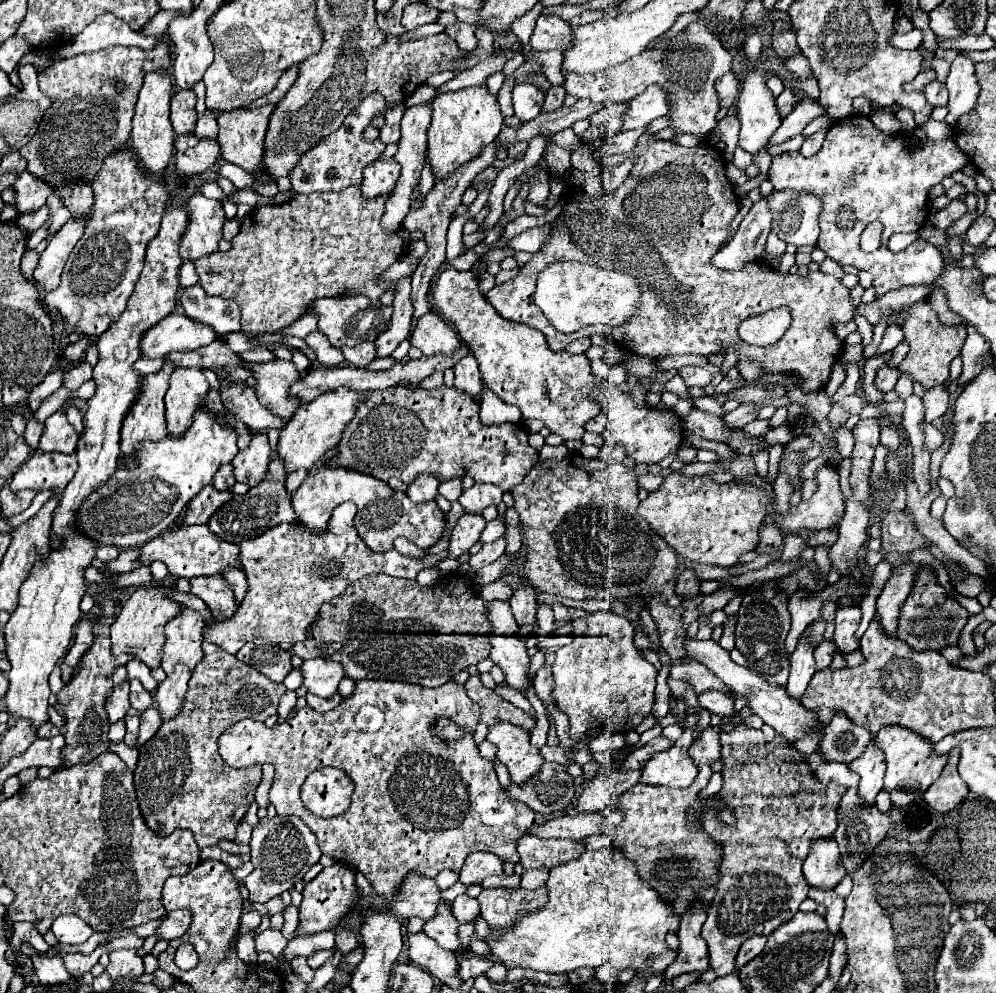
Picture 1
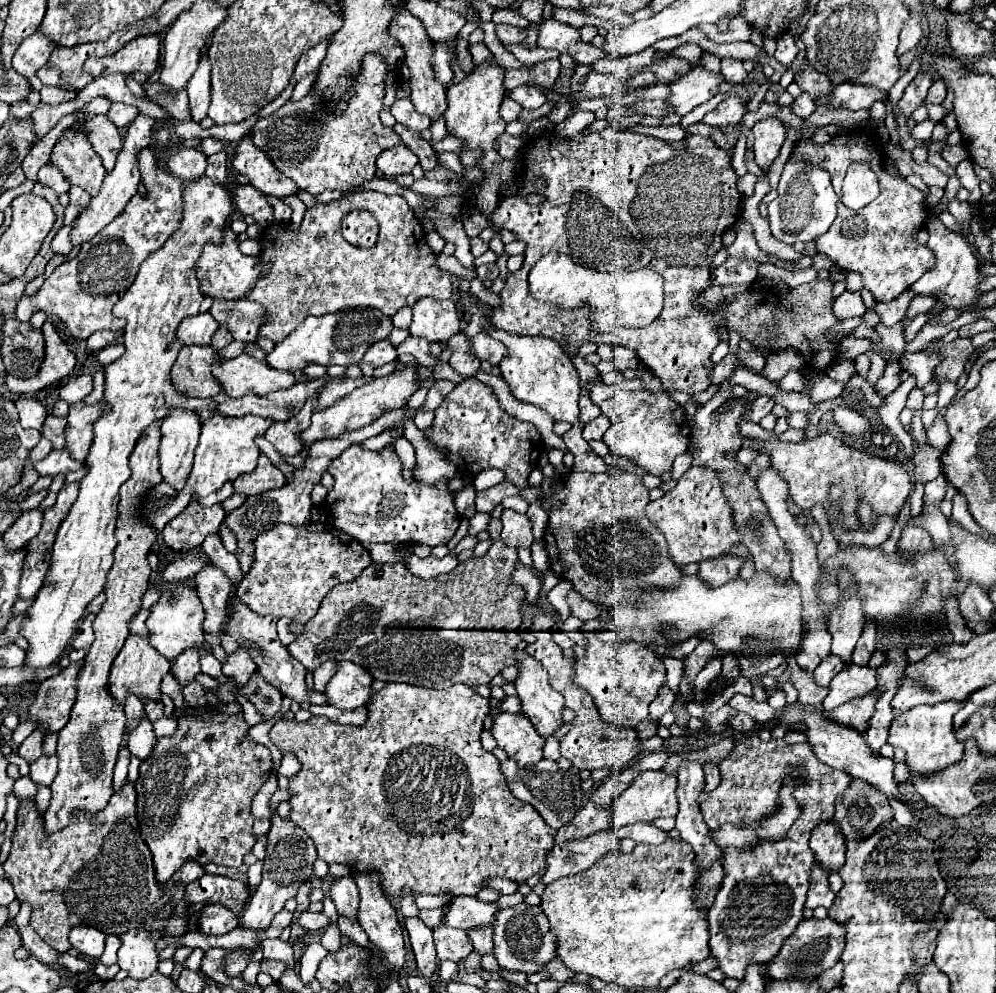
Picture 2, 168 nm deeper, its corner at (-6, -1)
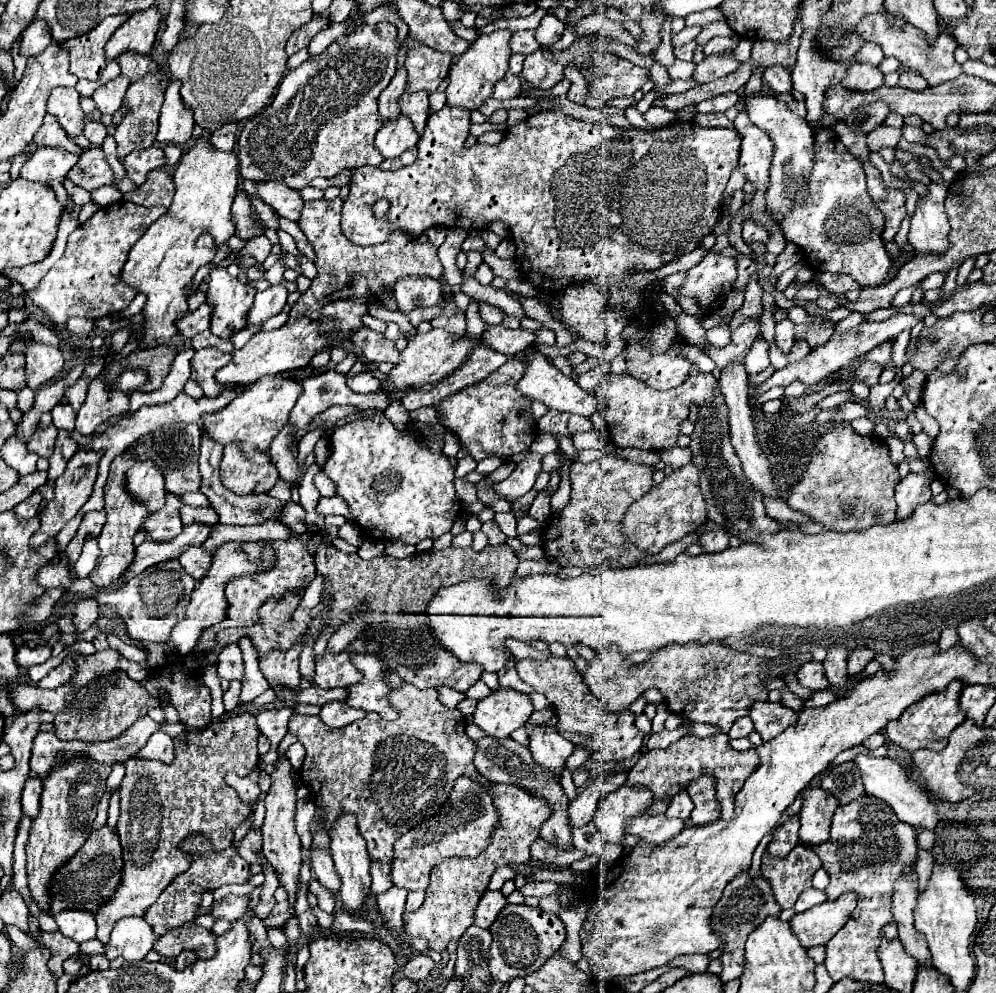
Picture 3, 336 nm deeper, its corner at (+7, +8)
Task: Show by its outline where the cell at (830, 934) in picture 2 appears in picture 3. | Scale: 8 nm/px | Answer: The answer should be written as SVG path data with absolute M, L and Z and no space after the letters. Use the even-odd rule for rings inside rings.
M844 894L840 900L824 902L796 914L790 920L790 928L804 948L824 946L844 926L844 920L848 920L848 912L852 912L852 908L856 908L856 896Z

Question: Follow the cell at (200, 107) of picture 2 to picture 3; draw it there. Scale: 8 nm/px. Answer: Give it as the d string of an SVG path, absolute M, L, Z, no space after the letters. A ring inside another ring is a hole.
M172 80L166 90L166 96L164 96L160 128L158 128L158 136L156 136L156 140L162 144L166 144L166 142L184 144L192 136L194 116L192 116L192 108L188 108L184 104L184 100L180 96L180 88L182 88L182 82Z

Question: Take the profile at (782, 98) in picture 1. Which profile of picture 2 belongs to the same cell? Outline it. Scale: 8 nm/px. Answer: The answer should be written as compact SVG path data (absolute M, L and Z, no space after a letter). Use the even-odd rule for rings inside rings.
M803 93L801 97L797 97L795 101L793 101L793 105L791 105L791 111L797 115L797 117L801 117L801 119L807 119L813 111L815 111L815 103L811 101L811 97L807 95L807 93Z

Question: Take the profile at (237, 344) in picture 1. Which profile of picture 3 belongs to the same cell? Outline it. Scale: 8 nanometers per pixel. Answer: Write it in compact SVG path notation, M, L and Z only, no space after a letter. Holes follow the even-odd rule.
M214 268L206 286L206 304L214 308L210 332L220 338L230 338L236 330L246 326L242 316L252 306L256 288L246 288L246 284L230 276L226 268Z

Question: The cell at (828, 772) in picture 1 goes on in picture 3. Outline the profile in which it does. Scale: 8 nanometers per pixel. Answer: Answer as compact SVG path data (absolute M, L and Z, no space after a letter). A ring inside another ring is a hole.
M918 829L916 830L917 833L917 842L918 845L925 849L929 850L934 845L936 841L936 835L934 832L926 830L926 829Z

